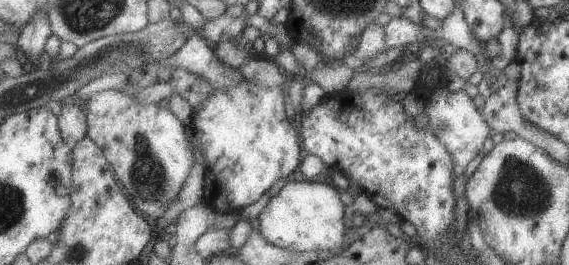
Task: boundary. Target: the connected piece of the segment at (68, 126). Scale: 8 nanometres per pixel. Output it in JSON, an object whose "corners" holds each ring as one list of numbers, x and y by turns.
{"corners":[[65,101,61,105,57,116,57,128,62,141,72,149,78,140,86,137,85,112,82,105,75,101]]}

